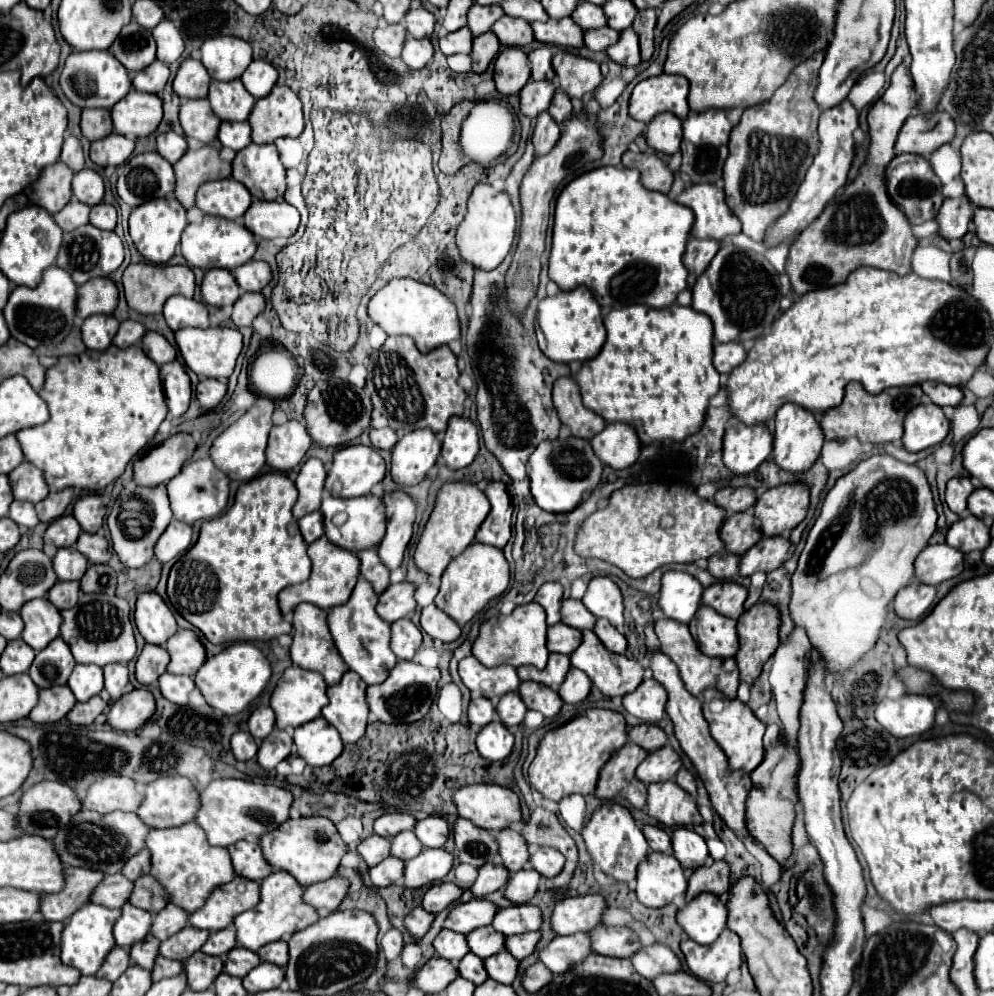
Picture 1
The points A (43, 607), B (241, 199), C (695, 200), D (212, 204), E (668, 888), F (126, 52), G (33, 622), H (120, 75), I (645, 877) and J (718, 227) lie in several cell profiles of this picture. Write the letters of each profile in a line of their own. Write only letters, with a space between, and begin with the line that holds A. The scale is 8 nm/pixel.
A G
B D
C J
E I
F
H

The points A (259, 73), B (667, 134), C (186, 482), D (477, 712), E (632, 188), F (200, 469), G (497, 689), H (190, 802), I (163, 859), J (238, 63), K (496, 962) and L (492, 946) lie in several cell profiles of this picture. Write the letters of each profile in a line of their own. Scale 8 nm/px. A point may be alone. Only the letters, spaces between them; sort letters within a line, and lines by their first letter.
A
B
C F
D
E
G
H
I
J
K
L

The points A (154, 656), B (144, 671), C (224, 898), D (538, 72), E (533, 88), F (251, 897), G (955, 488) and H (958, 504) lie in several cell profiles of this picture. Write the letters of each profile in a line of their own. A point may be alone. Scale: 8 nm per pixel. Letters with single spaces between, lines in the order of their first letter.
A B
C F
D
E
G H

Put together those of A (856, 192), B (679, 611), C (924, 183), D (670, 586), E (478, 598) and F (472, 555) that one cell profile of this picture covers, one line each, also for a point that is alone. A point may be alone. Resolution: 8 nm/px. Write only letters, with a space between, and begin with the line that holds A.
A
B D
C
E F

